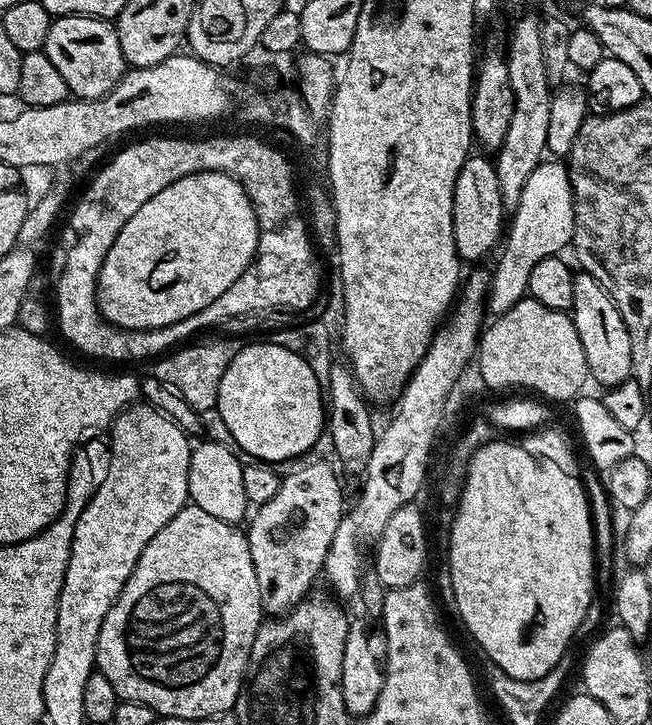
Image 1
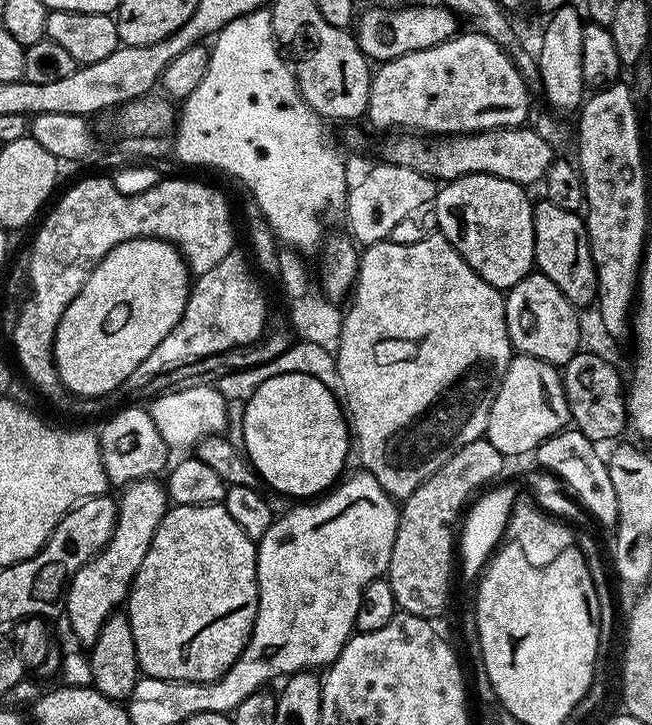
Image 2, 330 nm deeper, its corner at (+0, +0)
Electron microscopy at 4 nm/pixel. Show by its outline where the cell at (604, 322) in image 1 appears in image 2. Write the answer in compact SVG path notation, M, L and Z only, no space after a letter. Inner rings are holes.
M547 198L541 199L533 207L530 215L534 218L534 254L535 267L574 306L591 305L596 298L596 271L588 245L588 229L584 227L584 217L580 212L562 210L562 206L554 206Z

